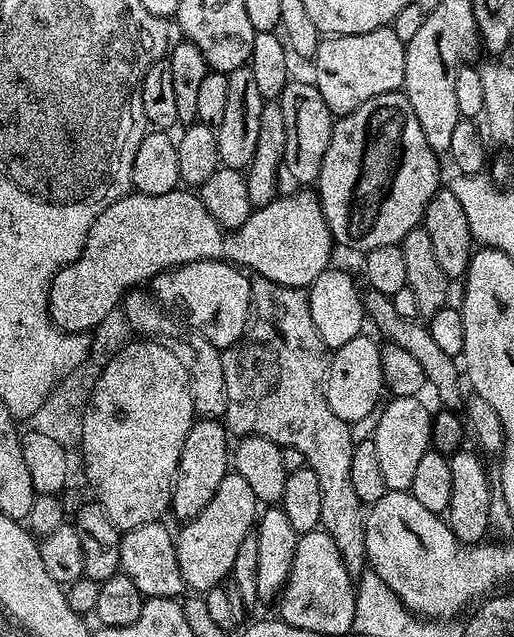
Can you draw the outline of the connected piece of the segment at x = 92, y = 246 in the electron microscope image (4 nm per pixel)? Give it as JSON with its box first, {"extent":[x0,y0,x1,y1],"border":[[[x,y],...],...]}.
{"extent":[53,190,335,289],"border":[[[136,190],[130,191],[128,194],[120,196],[115,202],[111,202],[111,206],[107,206],[107,210],[103,210],[103,214],[99,214],[99,218],[95,218],[95,222],[91,222],[91,230],[85,239],[81,257],[75,262],[71,262],[67,266],[63,266],[59,269],[59,271],[53,275],[53,280],[133,280],[135,283],[143,283],[145,281],[152,281],[153,277],[170,268],[177,267],[178,264],[190,264],[191,262],[199,262],[200,260],[224,260],[234,266],[240,266],[242,269],[248,270],[254,277],[262,280],[270,280],[279,286],[308,289],[309,285],[315,282],[315,278],[319,278],[319,274],[323,274],[323,270],[330,267],[332,260],[329,259],[333,256],[335,241],[331,234],[331,230],[327,226],[327,218],[323,214],[321,201],[318,200],[316,191],[297,191],[301,192],[293,192],[290,196],[284,196],[284,194],[278,195],[269,205],[265,205],[262,208],[254,208],[252,214],[247,218],[247,222],[243,222],[243,226],[239,226],[232,230],[222,228],[221,225],[217,224],[215,220],[211,218],[207,206],[203,206],[200,195],[198,195],[196,191],[174,190],[167,194],[155,194],[154,196],[148,196]]]}

